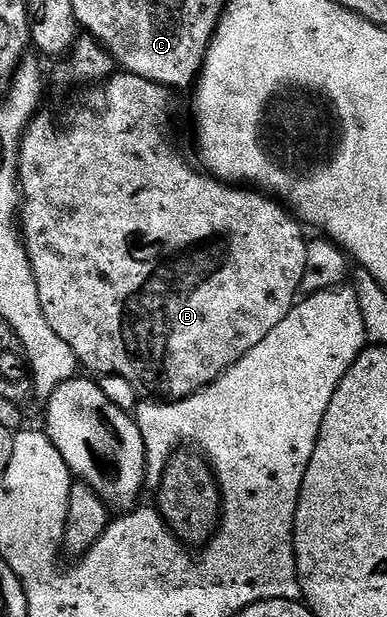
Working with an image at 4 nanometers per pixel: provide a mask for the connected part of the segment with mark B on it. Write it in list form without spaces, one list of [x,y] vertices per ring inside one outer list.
[[[117,71],[108,81],[92,86],[86,93],[89,94],[85,97],[85,105],[71,106],[66,111],[65,118],[62,121],[56,121],[51,114],[45,113],[45,111],[38,112],[27,127],[26,133],[21,140],[19,150],[19,192],[21,195],[19,228],[21,230],[21,239],[25,242],[29,262],[33,268],[35,283],[39,287],[39,307],[43,307],[43,315],[47,318],[47,323],[51,323],[51,328],[55,330],[55,335],[59,335],[59,339],[63,339],[63,343],[67,343],[67,347],[71,347],[71,351],[75,351],[78,362],[84,368],[86,365],[90,369],[90,371],[88,370],[90,374],[122,376],[123,379],[127,379],[131,383],[138,395],[144,395],[149,399],[158,397],[162,402],[181,401],[185,397],[190,397],[192,393],[197,393],[203,387],[207,387],[219,375],[226,373],[232,365],[239,363],[239,359],[243,359],[243,355],[247,355],[247,351],[251,351],[251,347],[256,347],[257,344],[263,343],[263,339],[267,339],[267,335],[271,335],[271,331],[275,331],[275,327],[279,327],[279,323],[283,323],[285,316],[293,310],[293,306],[298,304],[301,284],[303,283],[303,271],[307,264],[307,247],[309,246],[309,241],[306,240],[304,233],[306,230],[303,228],[302,222],[298,221],[286,206],[270,197],[268,193],[262,193],[252,187],[238,187],[232,183],[219,181],[216,177],[209,176],[208,173],[198,168],[194,162],[193,166],[169,142],[169,120],[173,117],[173,101],[169,98],[171,93],[166,86],[156,85],[155,82],[143,79],[134,73]]]

